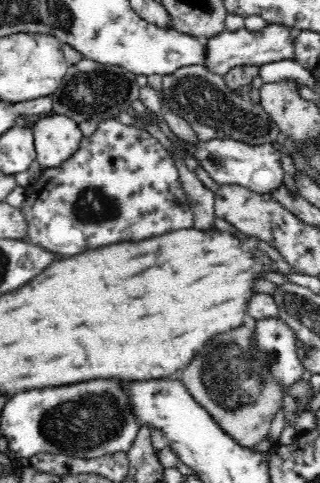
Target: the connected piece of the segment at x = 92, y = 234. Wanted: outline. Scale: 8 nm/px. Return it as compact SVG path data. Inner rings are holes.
M110 118L100 121L92 135L83 137L82 143L80 143L80 149L76 151L73 157L64 161L59 167L46 168L42 171L42 175L40 175L38 181L34 181L34 183L25 187L25 191L26 197L19 207L26 224L28 224L28 229L23 239L26 242L32 242L33 244L45 247L47 250L62 253L63 255L76 255L76 253L87 252L88 250L124 242L138 243L138 241L152 239L152 237L160 237L166 235L166 233L175 232L178 229L194 228L193 214L189 208L187 195L184 194L182 186L180 186L179 170L170 155L168 155L168 151L164 149L164 145L160 143L158 138L153 137L152 133L146 131L146 129L122 124L118 119Z

